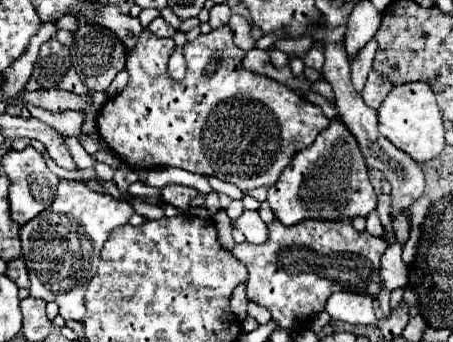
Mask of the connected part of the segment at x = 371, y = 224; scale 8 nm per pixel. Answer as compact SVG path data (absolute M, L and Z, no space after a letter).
M376 210L366 218L366 230L368 230L368 234L384 236L384 228L382 228L382 224L380 224L380 218L378 218L378 212L376 212Z

